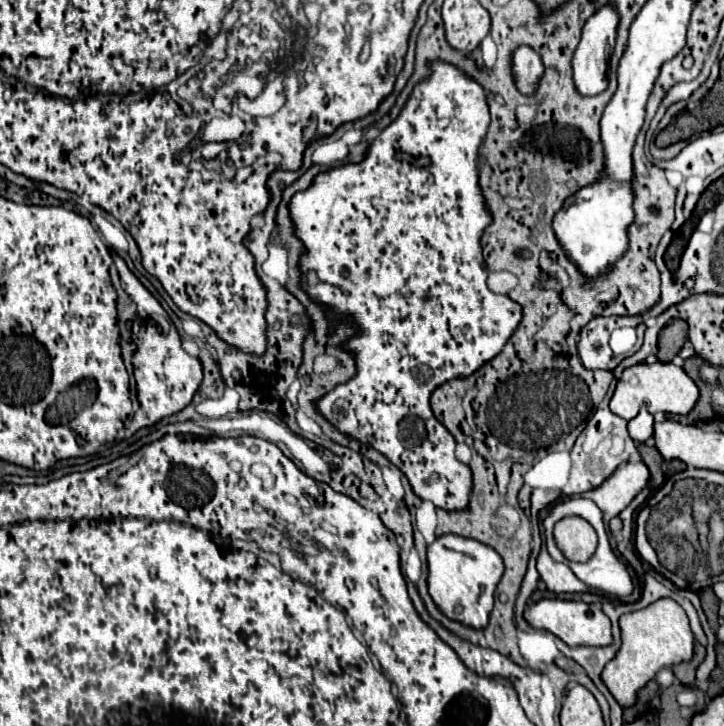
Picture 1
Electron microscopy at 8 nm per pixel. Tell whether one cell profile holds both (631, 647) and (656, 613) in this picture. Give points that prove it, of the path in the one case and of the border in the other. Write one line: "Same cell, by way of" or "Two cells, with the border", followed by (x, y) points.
Same cell, by way of (639, 630)

